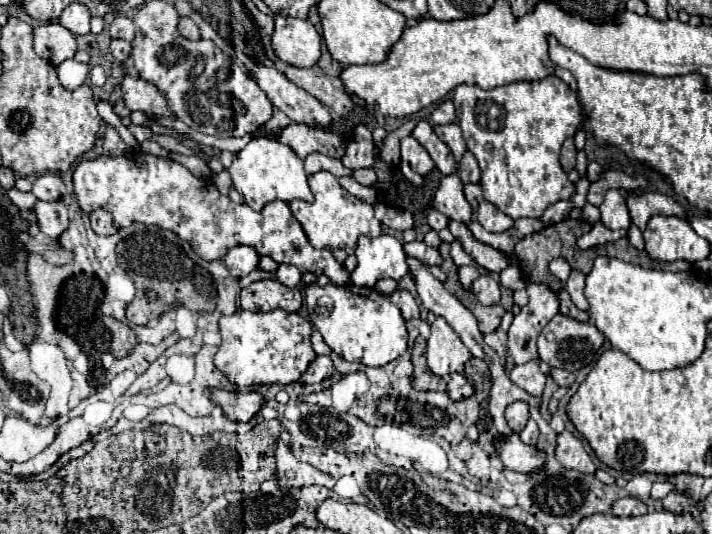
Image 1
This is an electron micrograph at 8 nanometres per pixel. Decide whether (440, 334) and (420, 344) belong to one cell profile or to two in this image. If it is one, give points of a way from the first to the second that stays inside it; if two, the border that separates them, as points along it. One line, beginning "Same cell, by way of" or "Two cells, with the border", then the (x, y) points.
Two cells, with the border (427, 340), (426, 358), (429, 369), (431, 369), (431, 371), (435, 373), (435, 375), (447, 379)

